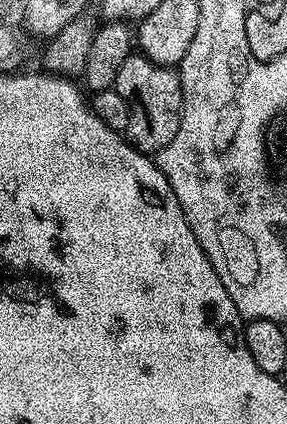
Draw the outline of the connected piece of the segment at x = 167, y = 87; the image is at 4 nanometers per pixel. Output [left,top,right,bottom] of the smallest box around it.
[113,52,181,156]

